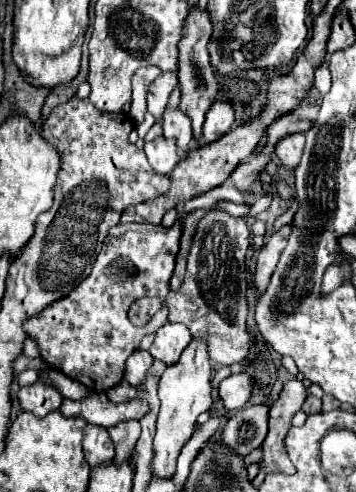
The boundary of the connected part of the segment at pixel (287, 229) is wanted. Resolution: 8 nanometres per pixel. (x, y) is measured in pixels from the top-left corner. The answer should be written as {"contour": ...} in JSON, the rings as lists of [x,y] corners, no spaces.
{"contour":[[[284,225],[280,231],[276,231],[268,243],[260,249],[258,253],[258,261],[256,261],[256,279],[254,279],[254,285],[258,287],[258,291],[262,293],[266,287],[268,287],[268,281],[270,281],[270,275],[278,263],[278,257],[282,253],[282,249],[286,247],[286,241],[292,233],[292,227],[290,225]]]}

